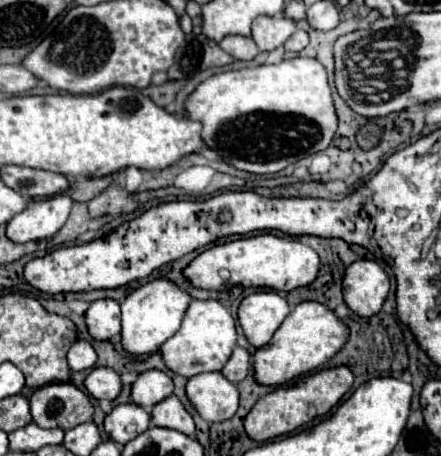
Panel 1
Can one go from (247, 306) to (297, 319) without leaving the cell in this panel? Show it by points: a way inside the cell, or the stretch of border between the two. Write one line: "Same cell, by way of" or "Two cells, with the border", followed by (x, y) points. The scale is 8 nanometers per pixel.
Two cells, with the border (257, 349), (266, 346), (270, 342), (276, 330), (278, 330), (282, 322), (290, 314), (292, 308)

